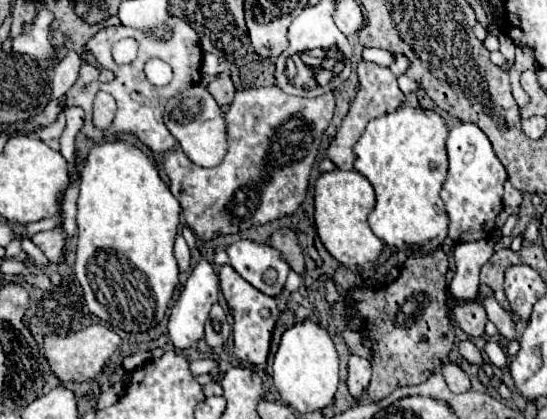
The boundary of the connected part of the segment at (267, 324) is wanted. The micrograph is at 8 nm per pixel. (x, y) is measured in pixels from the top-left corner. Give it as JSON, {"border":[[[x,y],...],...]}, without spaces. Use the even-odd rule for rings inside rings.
{"border":[[[224,264],[220,268],[220,290],[232,310],[232,316],[234,316],[234,354],[242,360],[242,362],[248,362],[248,364],[254,364],[254,366],[260,366],[264,368],[266,366],[266,358],[268,358],[268,350],[270,350],[270,338],[272,338],[272,330],[274,330],[274,324],[276,324],[276,318],[278,318],[278,308],[276,308],[276,302],[274,298],[270,296],[264,296],[262,292],[256,292],[256,288],[252,288],[230,264]],[[262,308],[268,308],[270,310],[270,318],[262,318],[260,316],[260,310]]]}

